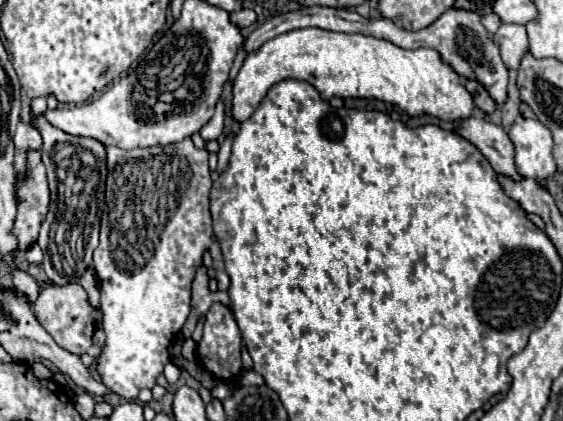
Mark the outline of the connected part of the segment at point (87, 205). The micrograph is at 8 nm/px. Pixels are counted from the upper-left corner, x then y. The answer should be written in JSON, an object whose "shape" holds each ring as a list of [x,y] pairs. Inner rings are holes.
{"shape":[[[31,99],[31,117],[43,137],[41,153],[47,167],[51,189],[51,205],[47,219],[41,225],[37,245],[45,253],[43,269],[55,285],[75,283],[93,261],[93,251],[99,245],[99,223],[105,203],[105,147],[89,137],[75,137],[59,131],[45,119],[47,99]],[[89,157],[95,157],[91,163]]]}

